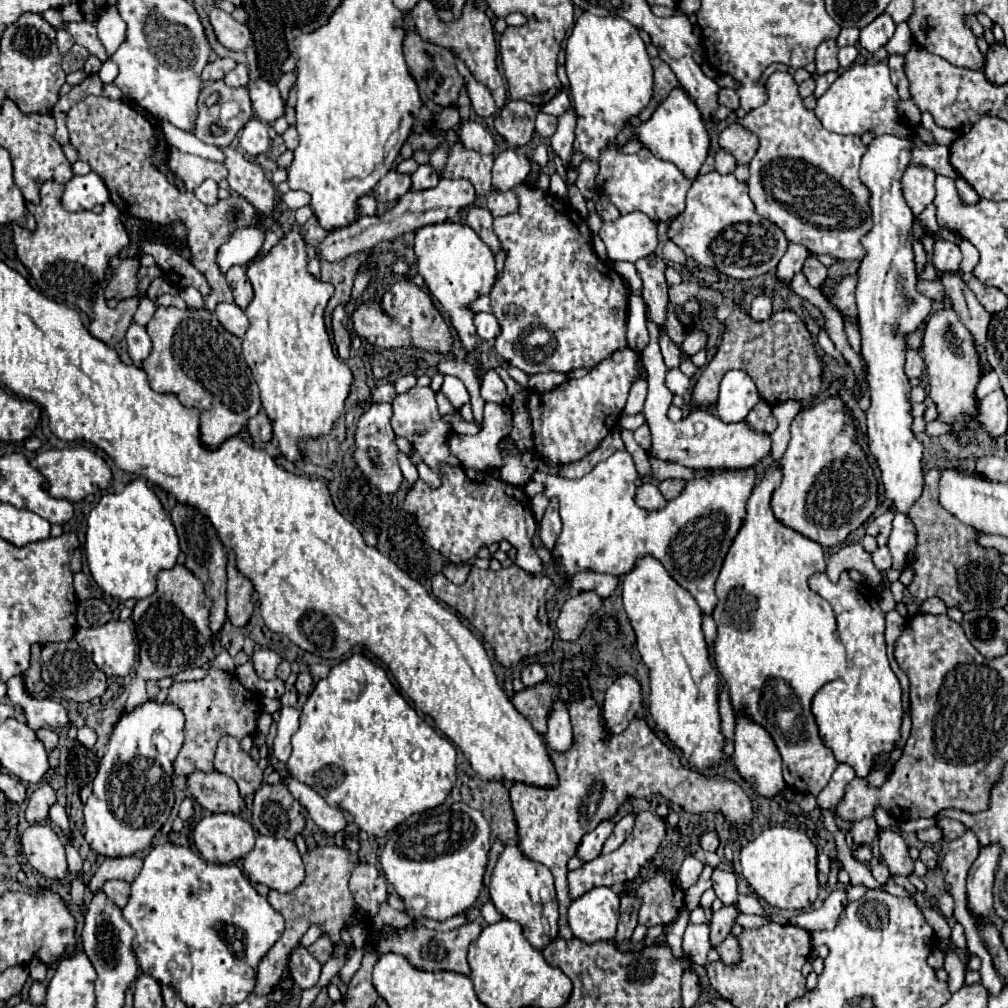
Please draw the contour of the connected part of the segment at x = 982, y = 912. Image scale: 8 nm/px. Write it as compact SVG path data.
M990 843L986 847L980 847L980 855L970 867L966 897L968 905L972 905L974 917L988 917L992 913L992 887L994 877L998 873L998 859L1000 859L1000 845Z

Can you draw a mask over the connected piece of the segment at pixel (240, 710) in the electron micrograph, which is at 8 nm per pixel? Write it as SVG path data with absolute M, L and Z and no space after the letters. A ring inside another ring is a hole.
M210 667L206 677L200 681L188 681L188 683L172 683L166 695L166 703L178 707L184 713L184 743L174 759L172 767L176 775L188 777L194 771L212 773L214 765L214 753L218 739L222 735L232 735L234 739L242 739L246 735L256 733L258 727L258 695L248 691L238 677L234 677L228 671L220 671Z

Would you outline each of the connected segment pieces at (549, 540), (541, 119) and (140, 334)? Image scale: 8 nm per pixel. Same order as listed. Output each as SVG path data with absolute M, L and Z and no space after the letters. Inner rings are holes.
M550 499L550 505L540 521L540 539L550 553L554 551L556 539L560 535L560 527L562 527L562 521L558 515L558 499Z
M542 111L536 115L536 131L540 133L540 137L552 137L552 133L556 131L556 125L558 125L558 117Z
M132 323L126 333L126 341L128 341L128 355L132 357L134 365L142 365L142 361L150 355L150 349L152 349L146 329Z

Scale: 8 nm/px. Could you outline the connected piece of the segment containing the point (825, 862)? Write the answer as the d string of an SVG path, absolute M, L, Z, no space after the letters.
M822 853L822 855L818 855L818 881L822 887L828 881L828 873L830 873L830 859Z

